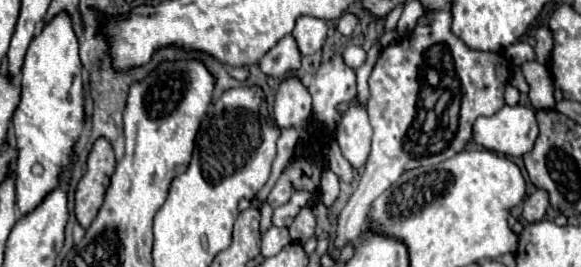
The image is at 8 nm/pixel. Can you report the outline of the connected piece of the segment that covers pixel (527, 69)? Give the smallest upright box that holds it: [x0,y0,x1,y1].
[521,60,555,110]

